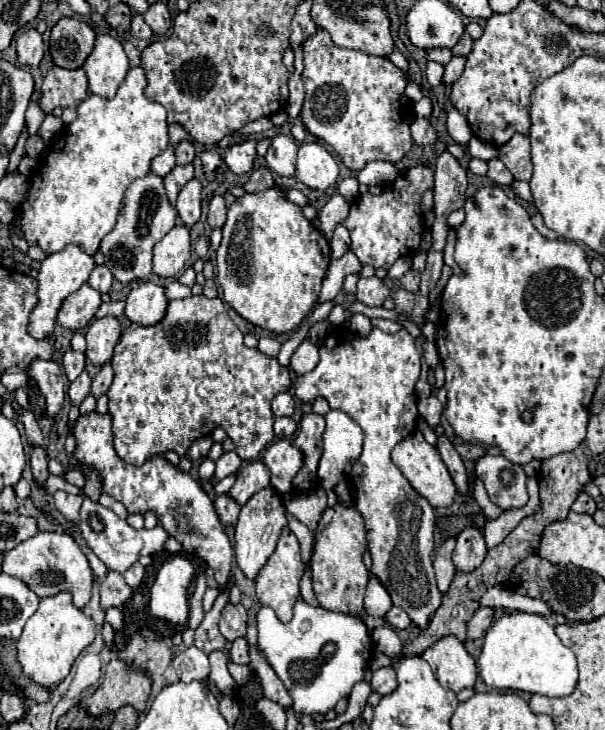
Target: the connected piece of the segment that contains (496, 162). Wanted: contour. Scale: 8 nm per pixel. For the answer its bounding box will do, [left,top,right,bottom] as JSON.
[486,159,514,185]

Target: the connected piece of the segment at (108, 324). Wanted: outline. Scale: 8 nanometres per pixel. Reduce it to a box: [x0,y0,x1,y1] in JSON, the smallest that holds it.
[86,317,120,365]

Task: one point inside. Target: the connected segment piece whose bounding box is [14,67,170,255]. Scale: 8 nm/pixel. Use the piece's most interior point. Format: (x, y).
(75, 199)

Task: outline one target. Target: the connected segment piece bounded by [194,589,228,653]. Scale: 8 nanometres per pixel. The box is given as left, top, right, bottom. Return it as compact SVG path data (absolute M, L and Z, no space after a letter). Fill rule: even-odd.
M224 589L224 593L218 595L214 607L206 613L204 621L198 625L196 629L196 639L194 645L198 649L202 649L204 653L212 653L216 649L224 649L226 639L222 637L222 633L218 631L218 619L220 619L220 611L222 607L228 603L228 589Z

